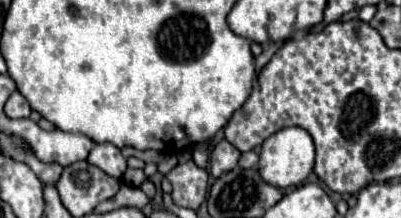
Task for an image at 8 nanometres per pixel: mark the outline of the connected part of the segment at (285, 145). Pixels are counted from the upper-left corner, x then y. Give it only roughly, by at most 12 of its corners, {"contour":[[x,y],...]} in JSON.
{"contour":[[301,127],[265,139],[259,173],[275,187],[301,185],[315,145]]}

